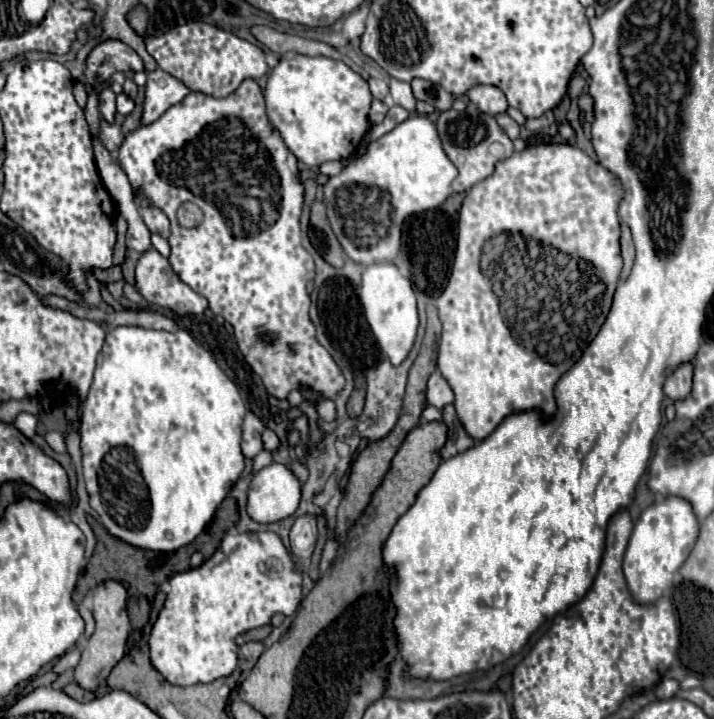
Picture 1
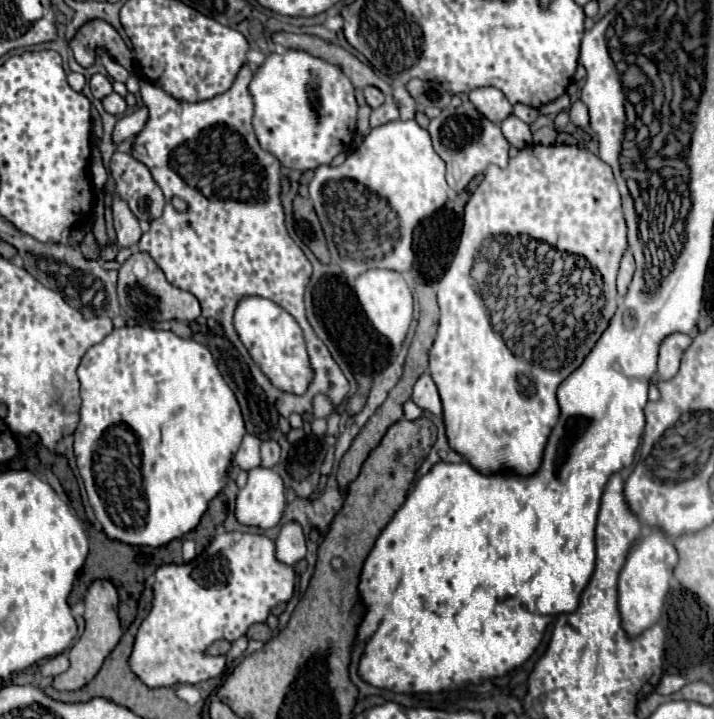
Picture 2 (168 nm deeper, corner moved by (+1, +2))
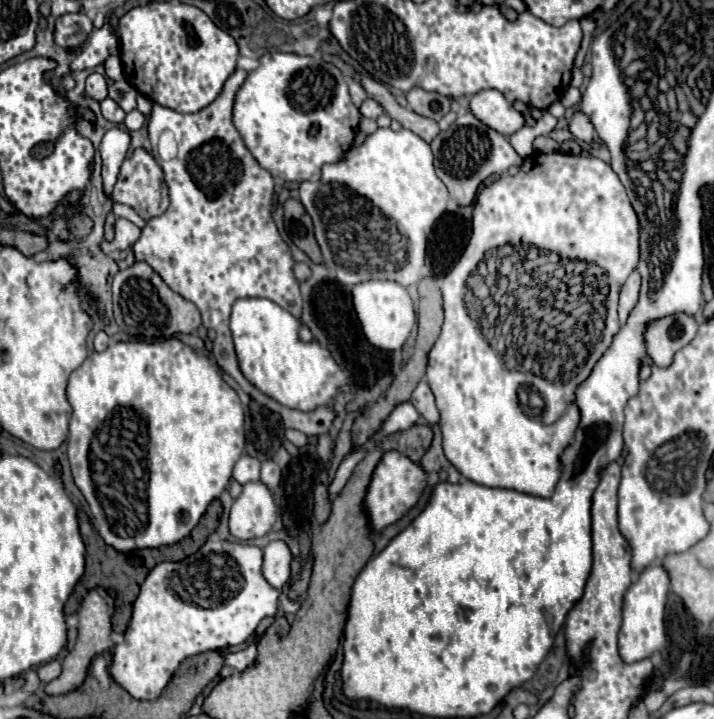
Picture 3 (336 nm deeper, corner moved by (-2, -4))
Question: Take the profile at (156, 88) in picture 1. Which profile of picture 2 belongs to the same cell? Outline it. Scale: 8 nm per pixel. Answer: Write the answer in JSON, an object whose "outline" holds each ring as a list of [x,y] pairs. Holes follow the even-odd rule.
{"outline":[[[143,106],[143,108],[139,108],[139,110],[135,110],[133,114],[129,114],[129,116],[121,118],[121,120],[115,124],[113,140],[119,144],[121,140],[135,136],[137,132],[141,132],[141,130],[143,130],[143,126],[145,126],[147,118],[149,118],[149,110],[147,110],[145,106]]]}

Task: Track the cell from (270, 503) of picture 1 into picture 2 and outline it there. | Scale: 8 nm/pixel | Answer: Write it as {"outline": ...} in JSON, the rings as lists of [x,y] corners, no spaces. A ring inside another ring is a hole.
{"outline":[[[253,468],[243,490],[237,494],[235,516],[241,524],[273,528],[285,512],[285,484],[271,468]]]}

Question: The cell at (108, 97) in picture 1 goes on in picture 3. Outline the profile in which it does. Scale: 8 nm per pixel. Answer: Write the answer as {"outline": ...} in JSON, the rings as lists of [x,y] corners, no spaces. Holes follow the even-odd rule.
{"outline":[[[92,72],[86,78],[86,94],[98,102],[102,102],[108,96],[108,86],[106,86],[106,78],[98,72]]]}

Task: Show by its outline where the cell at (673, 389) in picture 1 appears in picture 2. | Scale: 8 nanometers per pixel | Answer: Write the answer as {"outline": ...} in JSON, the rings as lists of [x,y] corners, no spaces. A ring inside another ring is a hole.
{"outline":[[[671,334],[663,340],[659,348],[659,370],[657,370],[657,376],[661,380],[669,380],[677,374],[681,366],[681,354],[689,348],[689,342],[693,340],[687,334]]]}

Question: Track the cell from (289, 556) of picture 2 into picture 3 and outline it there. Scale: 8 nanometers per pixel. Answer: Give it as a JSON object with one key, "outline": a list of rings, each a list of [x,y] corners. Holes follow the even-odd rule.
{"outline":[[[270,542],[264,550],[264,562],[262,562],[262,574],[268,584],[274,588],[284,588],[284,584],[290,578],[290,562],[292,554],[284,542]]]}

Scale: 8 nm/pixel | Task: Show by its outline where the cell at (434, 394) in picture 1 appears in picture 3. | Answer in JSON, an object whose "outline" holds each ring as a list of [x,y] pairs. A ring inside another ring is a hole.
{"outline":[[[422,380],[416,390],[412,392],[412,398],[410,402],[414,404],[414,408],[420,412],[420,416],[432,426],[432,424],[438,424],[438,410],[436,410],[436,402],[434,402],[434,394],[428,386],[426,380]]]}

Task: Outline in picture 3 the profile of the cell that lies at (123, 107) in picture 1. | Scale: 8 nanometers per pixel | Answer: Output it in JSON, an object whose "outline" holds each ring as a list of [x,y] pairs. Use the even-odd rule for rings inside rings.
{"outline":[[[104,98],[104,100],[100,102],[100,106],[102,106],[102,116],[104,116],[108,122],[120,124],[120,122],[124,120],[124,116],[126,116],[126,112],[124,112],[112,98]]]}

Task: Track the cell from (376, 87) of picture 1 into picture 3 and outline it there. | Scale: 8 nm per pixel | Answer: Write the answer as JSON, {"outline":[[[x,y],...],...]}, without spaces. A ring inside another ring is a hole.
{"outline":[[[372,98],[364,100],[364,102],[362,102],[362,106],[360,106],[360,114],[362,114],[364,118],[374,118],[374,120],[376,120],[382,112],[384,112],[384,110],[382,110],[382,106],[380,106],[376,100],[372,100]]]}

